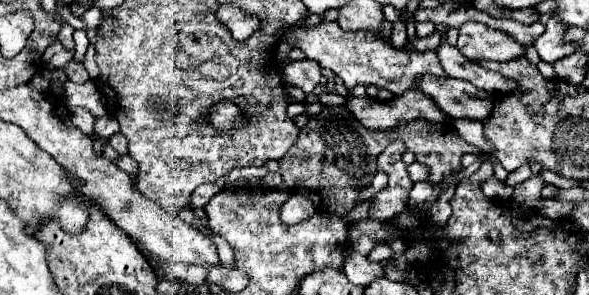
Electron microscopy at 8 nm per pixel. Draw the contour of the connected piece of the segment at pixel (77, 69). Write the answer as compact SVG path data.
M68 62L68 64L64 66L64 72L66 72L66 76L68 76L70 80L74 80L74 82L86 82L86 80L88 80L88 72L86 72L86 68L82 66L82 62Z

